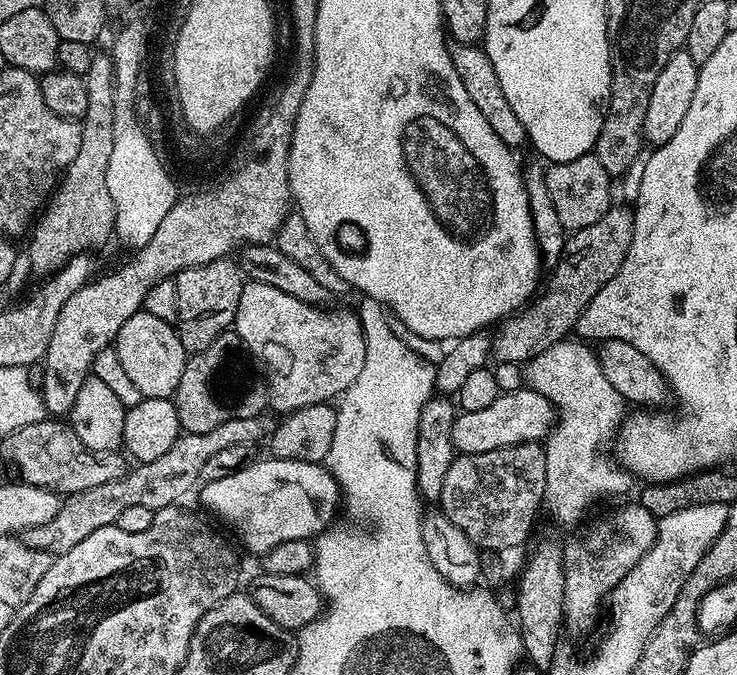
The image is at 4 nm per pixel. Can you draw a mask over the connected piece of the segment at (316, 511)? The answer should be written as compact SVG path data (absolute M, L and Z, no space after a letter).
M264 458L257 459L256 463L246 466L242 470L238 470L238 474L230 474L230 478L218 478L218 482L210 482L204 484L199 489L200 500L213 512L216 516L221 516L234 531L240 535L240 540L249 548L252 552L257 554L263 554L274 550L274 546L282 546L282 542L290 542L291 540L307 540L311 541L313 538L320 535L321 532L329 531L333 527L334 521L332 519L336 516L336 511L341 511L342 508L342 493L340 487L337 486L336 480L328 472L327 467L323 463L311 464L310 462L298 462L297 460L278 460L275 458Z

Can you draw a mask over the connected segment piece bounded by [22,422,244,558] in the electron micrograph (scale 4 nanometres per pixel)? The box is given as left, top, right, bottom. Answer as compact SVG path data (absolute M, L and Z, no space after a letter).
M222 422L222 426L217 426L214 430L206 430L206 434L184 432L174 442L174 446L170 446L170 450L162 454L162 458L154 458L154 462L145 464L137 463L114 482L105 482L102 486L94 486L85 492L69 495L61 503L58 514L50 518L50 522L34 526L22 533L24 544L36 550L49 552L55 558L66 550L74 550L74 546L78 546L82 538L90 538L94 530L115 524L118 514L122 514L126 506L146 506L153 510L171 508L180 502L176 500L182 499L192 487L197 487L202 474L202 462L207 462L215 452L224 448L243 444L240 438L232 438L228 422Z

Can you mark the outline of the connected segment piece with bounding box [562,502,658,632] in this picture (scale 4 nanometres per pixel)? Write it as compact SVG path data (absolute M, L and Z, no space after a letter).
M638 502L624 504L605 516L589 522L585 528L577 527L572 537L563 541L564 549L564 577L566 578L566 594L564 595L564 624L572 632L584 632L592 624L592 619L600 612L600 607L605 607L606 601L611 597L613 590L630 574L632 567L650 550L650 546L656 541L656 526L658 520L650 514Z

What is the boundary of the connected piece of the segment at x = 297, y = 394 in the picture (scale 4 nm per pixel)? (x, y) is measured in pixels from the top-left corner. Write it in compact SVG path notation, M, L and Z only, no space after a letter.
M257 280L245 283L244 289L242 290L242 298L238 298L238 314L236 315L234 331L240 335L240 340L244 344L244 347L248 349L249 353L251 353L261 365L263 365L262 363L268 364L269 372L266 372L266 383L268 386L268 408L271 409L271 411L274 410L280 412L279 414L287 414L302 410L306 406L326 404L335 401L348 391L348 388L354 382L354 378L358 378L359 372L362 371L362 366L366 366L366 350L360 350L360 344L363 342L364 338L350 338L348 334L344 334L344 336L340 336L340 334L326 334L324 330L332 330L332 328L322 328L322 326L330 326L330 324L338 324L338 326L360 324L359 315L357 315L355 311L330 313L324 311L328 310L321 310L319 307L302 302L290 294L285 294L283 290L277 290L275 286L263 284Z

